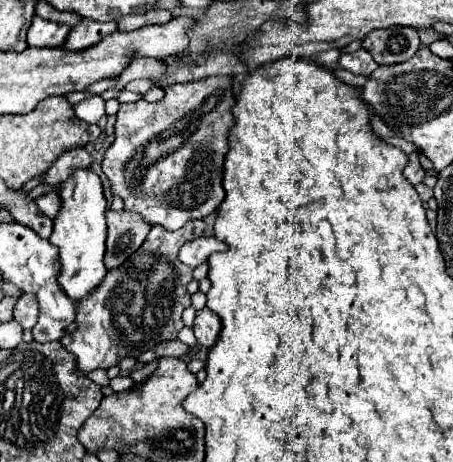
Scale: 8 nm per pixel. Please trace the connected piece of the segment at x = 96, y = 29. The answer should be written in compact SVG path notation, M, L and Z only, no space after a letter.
M84 18L70 30L62 48L84 50L84 48L90 48L92 44L98 44L106 34L116 30L118 30L118 25L115 22L96 22L96 20Z

